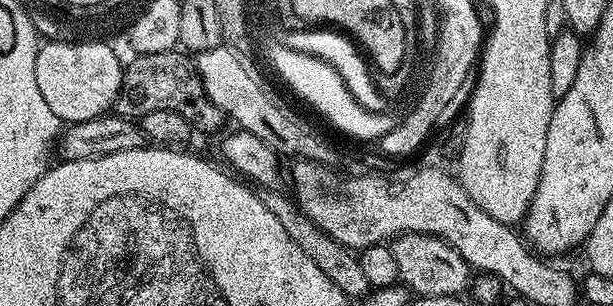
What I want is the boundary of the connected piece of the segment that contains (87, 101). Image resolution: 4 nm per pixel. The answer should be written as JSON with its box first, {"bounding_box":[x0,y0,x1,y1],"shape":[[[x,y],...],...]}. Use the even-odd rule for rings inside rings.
{"bounding_box":[35,40,122,125],"shape":[[[53,40],[38,47],[35,58],[35,82],[39,82],[39,91],[43,93],[43,102],[51,106],[55,114],[66,125],[87,122],[96,116],[104,116],[116,105],[117,95],[121,89],[122,60],[115,56],[111,46],[100,40],[74,43],[67,40]]]}

